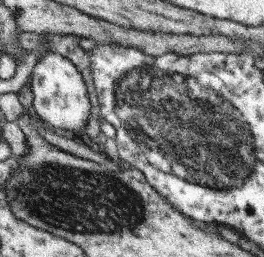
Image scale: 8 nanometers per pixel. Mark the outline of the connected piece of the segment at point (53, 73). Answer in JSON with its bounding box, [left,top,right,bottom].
[30,52,92,138]

